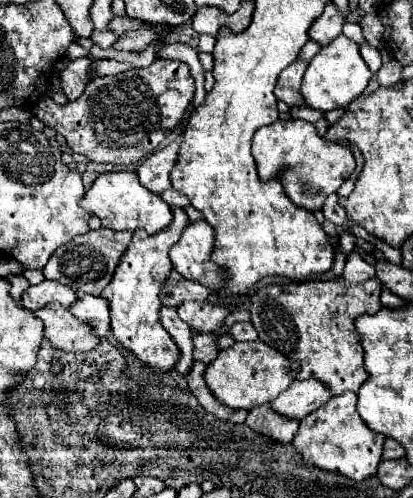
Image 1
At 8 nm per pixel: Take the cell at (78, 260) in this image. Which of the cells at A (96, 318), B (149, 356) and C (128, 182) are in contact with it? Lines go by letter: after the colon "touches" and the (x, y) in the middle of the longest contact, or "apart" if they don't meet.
A: touches (89, 294)
B: touches (118, 262)
C: touches (116, 230)

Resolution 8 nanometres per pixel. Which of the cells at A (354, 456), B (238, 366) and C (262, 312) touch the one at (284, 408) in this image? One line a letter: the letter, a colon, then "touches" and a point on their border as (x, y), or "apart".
A: touches (316, 408)
B: touches (281, 392)
C: touches (318, 380)

